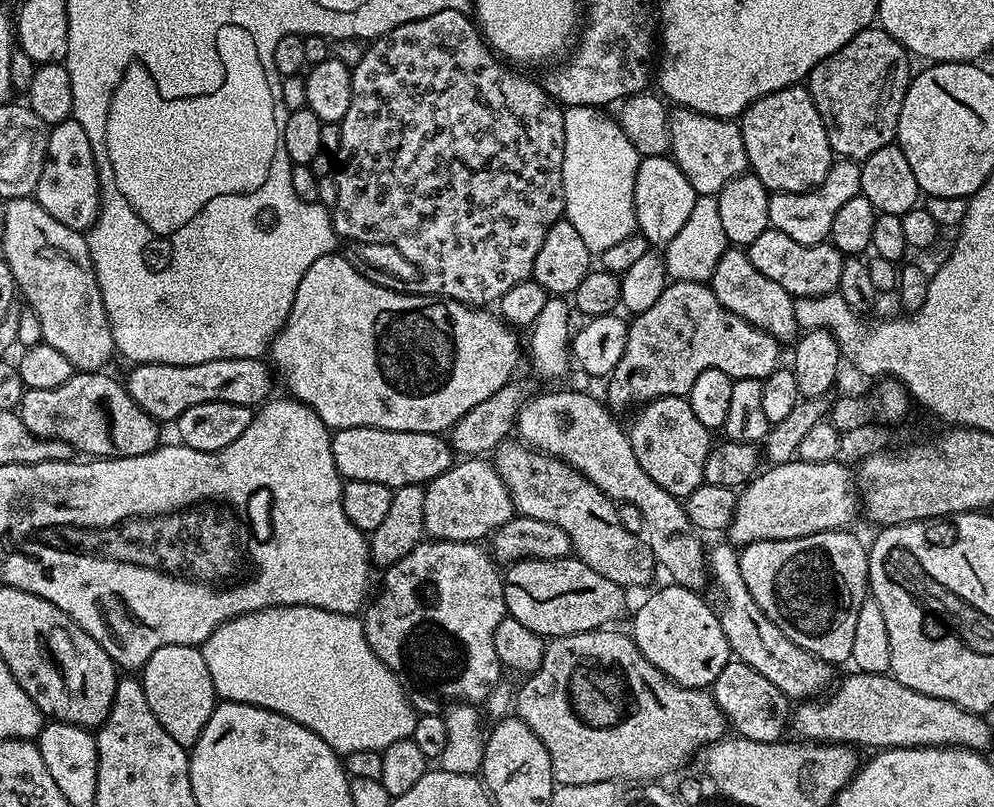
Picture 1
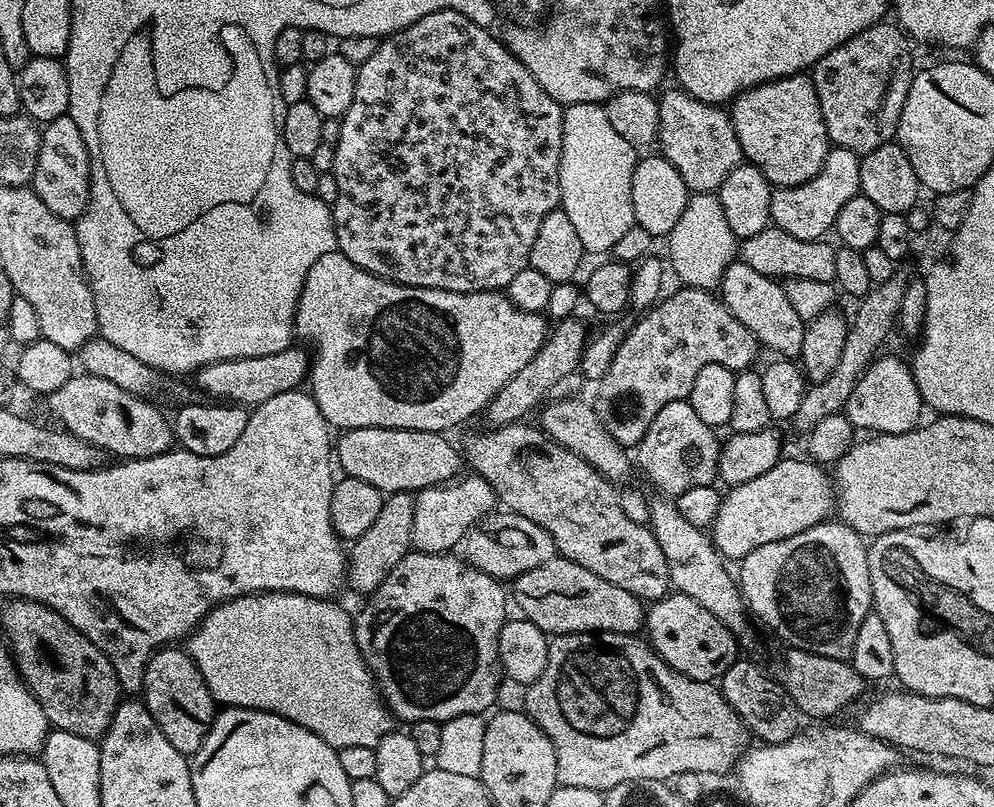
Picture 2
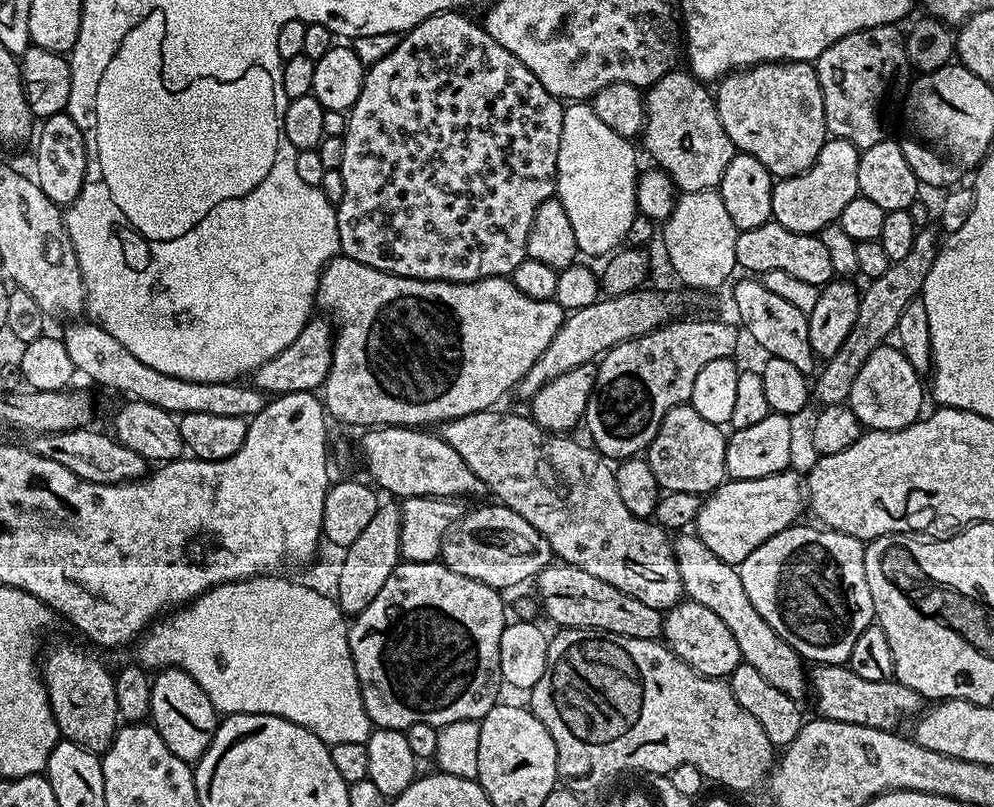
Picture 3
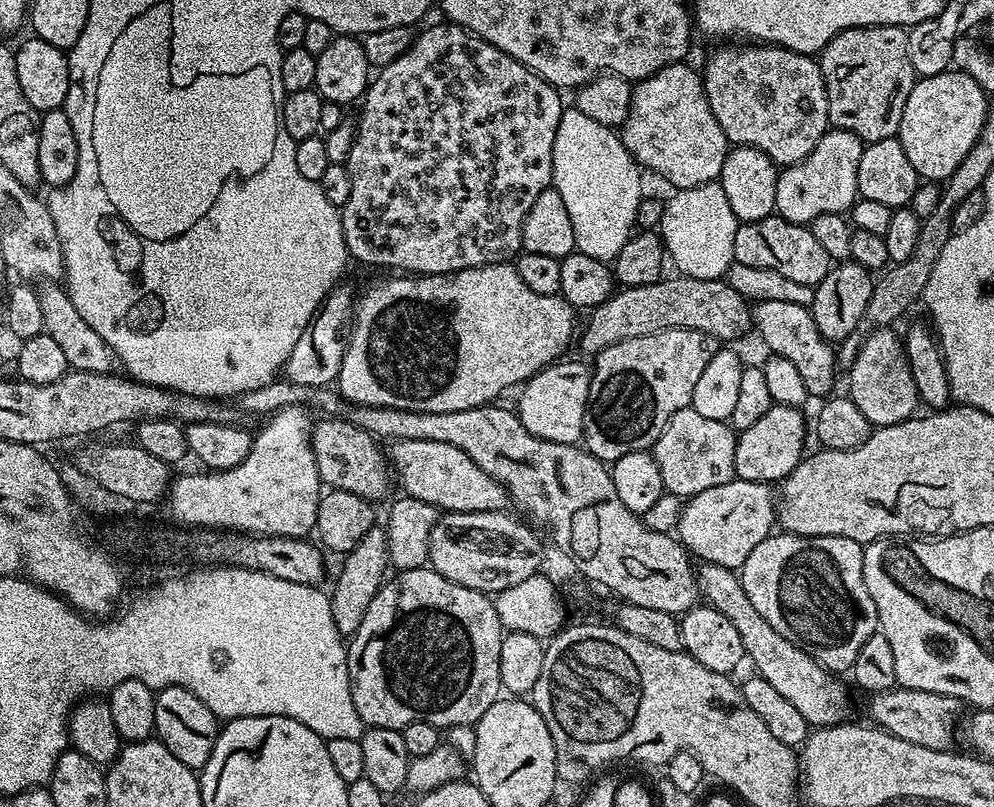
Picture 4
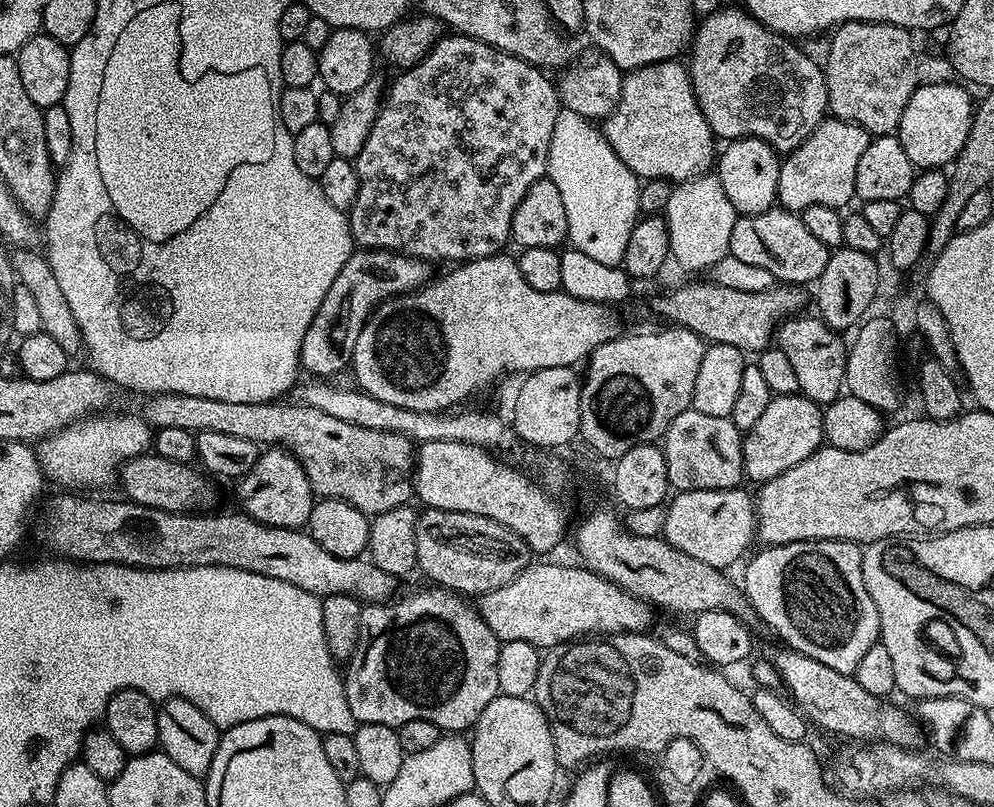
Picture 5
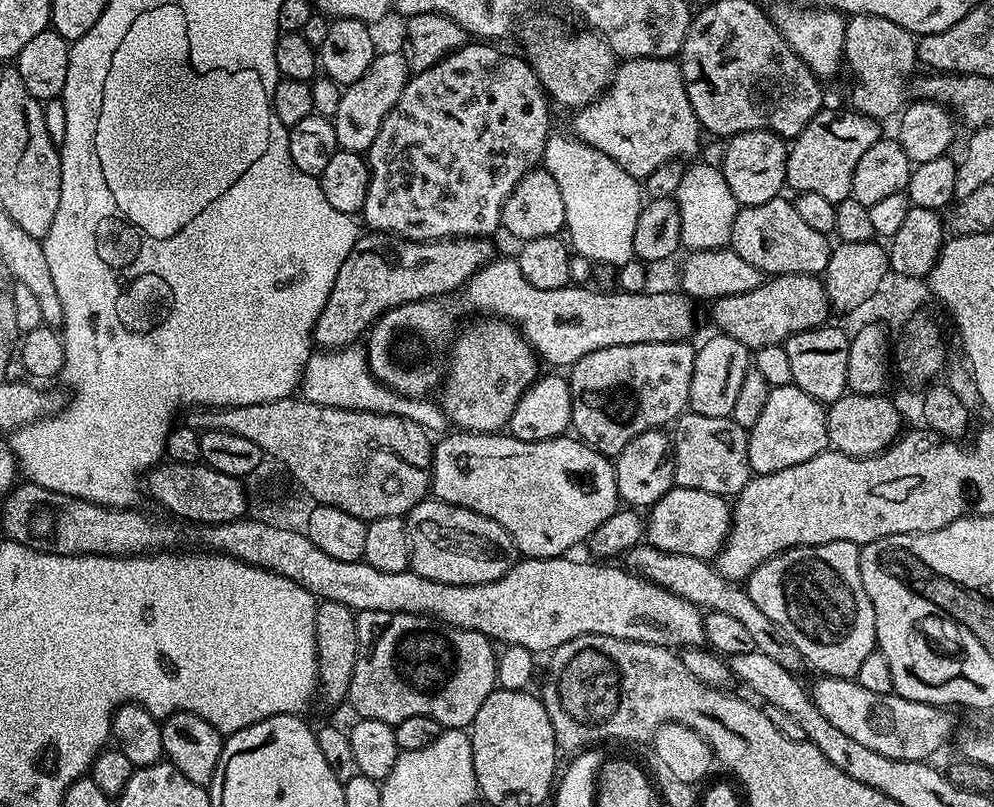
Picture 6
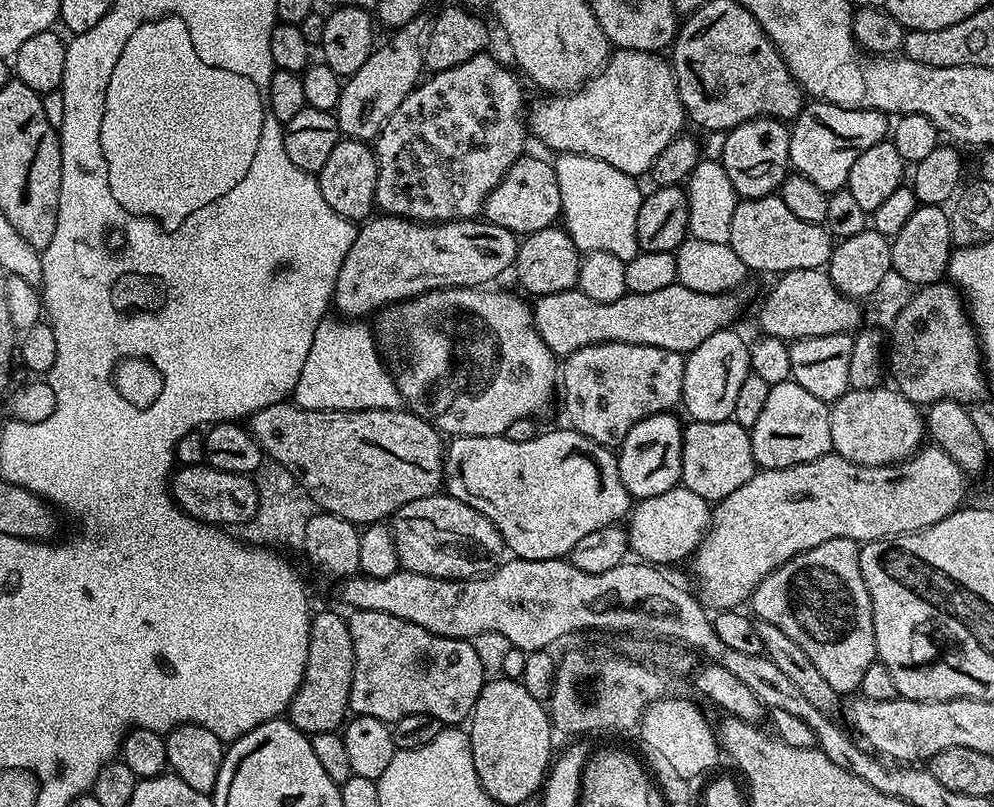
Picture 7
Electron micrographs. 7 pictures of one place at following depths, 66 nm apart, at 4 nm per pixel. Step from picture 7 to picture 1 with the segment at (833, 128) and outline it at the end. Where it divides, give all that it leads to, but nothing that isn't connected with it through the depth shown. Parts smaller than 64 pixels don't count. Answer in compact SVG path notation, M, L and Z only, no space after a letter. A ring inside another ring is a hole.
M837 159L826 174L826 178L810 192L773 192L769 195L771 227L782 230L794 242L822 244L830 237L830 226L834 226L834 214L850 198L860 195L860 164L855 160Z

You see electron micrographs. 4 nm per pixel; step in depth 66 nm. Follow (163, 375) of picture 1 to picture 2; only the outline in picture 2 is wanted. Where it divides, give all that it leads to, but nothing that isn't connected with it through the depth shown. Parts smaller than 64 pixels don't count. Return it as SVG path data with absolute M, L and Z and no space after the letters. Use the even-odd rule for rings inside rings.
M289 346L280 352L223 360L220 363L207 364L195 373L196 384L205 392L205 397L216 402L231 402L236 406L255 406L274 398L274 394L286 394L297 391L305 383L310 372L310 352L307 347Z

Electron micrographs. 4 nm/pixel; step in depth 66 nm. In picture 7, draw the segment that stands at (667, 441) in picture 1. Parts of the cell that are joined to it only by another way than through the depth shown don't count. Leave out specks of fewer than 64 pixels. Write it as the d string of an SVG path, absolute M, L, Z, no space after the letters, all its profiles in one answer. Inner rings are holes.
M692 420L683 425L683 430L680 484L686 490L694 490L698 498L719 502L726 498L726 494L734 494L738 486L750 482L750 478L758 471L749 429L738 426L735 420L722 422Z

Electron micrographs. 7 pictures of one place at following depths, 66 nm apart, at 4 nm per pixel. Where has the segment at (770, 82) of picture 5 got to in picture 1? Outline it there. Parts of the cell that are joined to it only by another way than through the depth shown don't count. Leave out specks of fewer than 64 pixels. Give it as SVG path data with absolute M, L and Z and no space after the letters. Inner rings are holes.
M793 86L758 98L738 118L742 142L746 146L746 158L751 175L754 175L773 192L810 192L826 178L834 163L830 138L826 138L826 126L818 114L807 87Z

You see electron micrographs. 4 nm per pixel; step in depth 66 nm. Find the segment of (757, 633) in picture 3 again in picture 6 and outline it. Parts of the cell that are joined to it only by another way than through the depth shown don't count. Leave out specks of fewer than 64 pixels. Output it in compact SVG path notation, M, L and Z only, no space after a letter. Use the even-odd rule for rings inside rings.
M841 676L819 677L820 681L810 688L814 706L822 712L823 717L834 725L842 734L854 738L878 754L886 754L891 760L927 761L948 740L952 732L951 711L934 704L914 702L902 698L895 692L873 694L864 689L856 679L847 680Z

